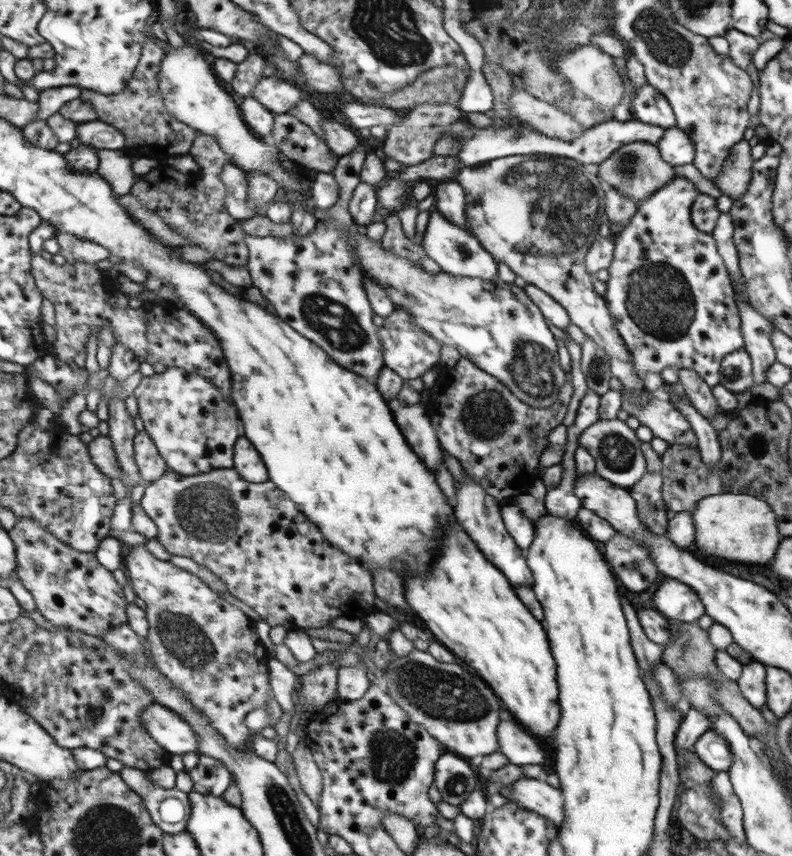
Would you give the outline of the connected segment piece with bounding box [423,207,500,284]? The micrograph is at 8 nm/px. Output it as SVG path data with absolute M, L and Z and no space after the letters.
M434 207L430 210L423 240L425 253L440 265L441 272L452 276L464 276L464 278L478 278L493 284L500 280L496 258L468 229L454 224Z

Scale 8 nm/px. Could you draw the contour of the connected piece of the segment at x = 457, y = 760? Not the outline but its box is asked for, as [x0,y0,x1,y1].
[436,752,478,806]

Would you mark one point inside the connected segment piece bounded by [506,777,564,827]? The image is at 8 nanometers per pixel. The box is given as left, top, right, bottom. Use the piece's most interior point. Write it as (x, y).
(536, 795)

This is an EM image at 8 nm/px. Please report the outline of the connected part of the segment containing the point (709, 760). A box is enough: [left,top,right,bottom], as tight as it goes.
[693,730,734,772]

